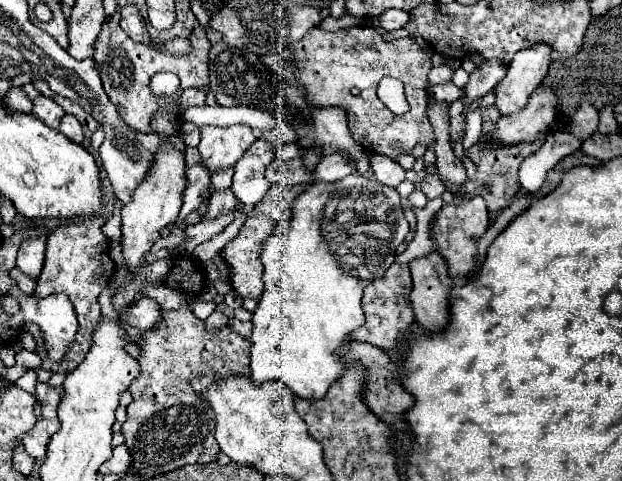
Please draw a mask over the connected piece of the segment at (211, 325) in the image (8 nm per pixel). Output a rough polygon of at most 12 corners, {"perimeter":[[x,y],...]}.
{"perimeter":[[214,311],[204,319],[206,331],[216,331],[228,323],[228,317]]}

